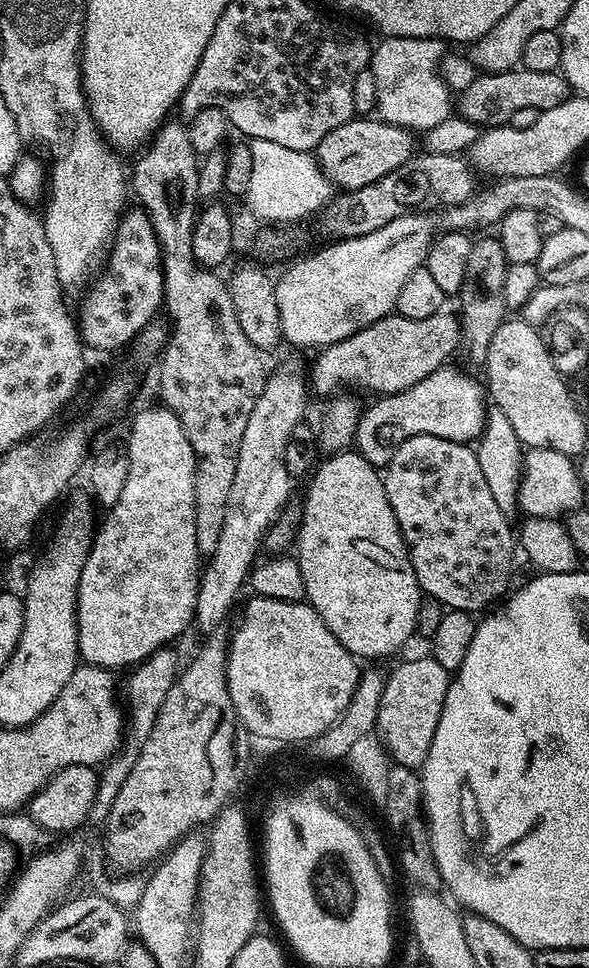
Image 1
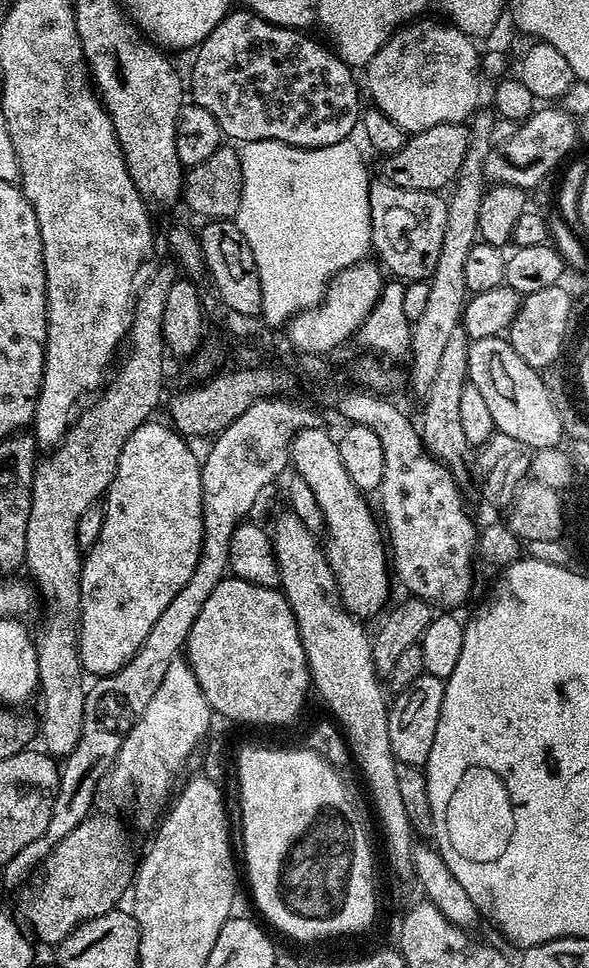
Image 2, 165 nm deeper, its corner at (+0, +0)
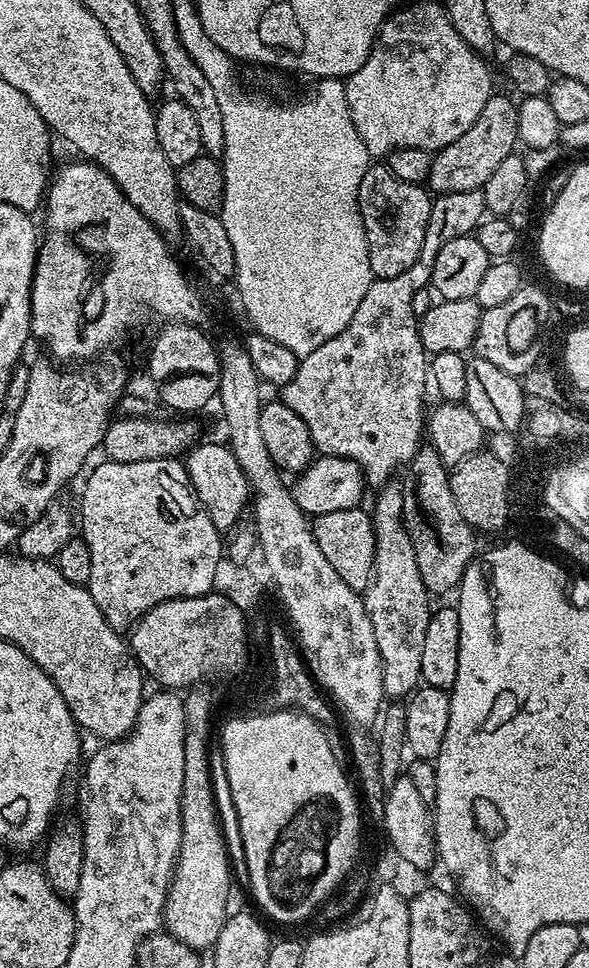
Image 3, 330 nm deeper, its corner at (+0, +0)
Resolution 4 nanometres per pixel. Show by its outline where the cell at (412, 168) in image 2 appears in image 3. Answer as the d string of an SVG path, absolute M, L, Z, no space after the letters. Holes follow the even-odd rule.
M494 94L482 106L482 114L478 114L478 122L462 134L450 146L440 149L432 156L432 165L426 184L433 193L461 192L462 190L483 189L486 178L494 174L494 169L502 161L517 151L519 141L517 101L508 96Z

